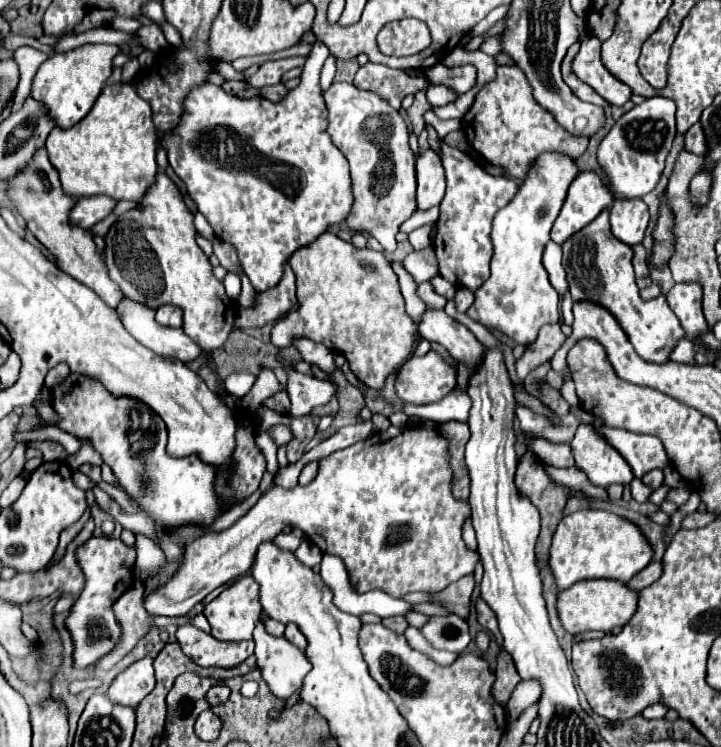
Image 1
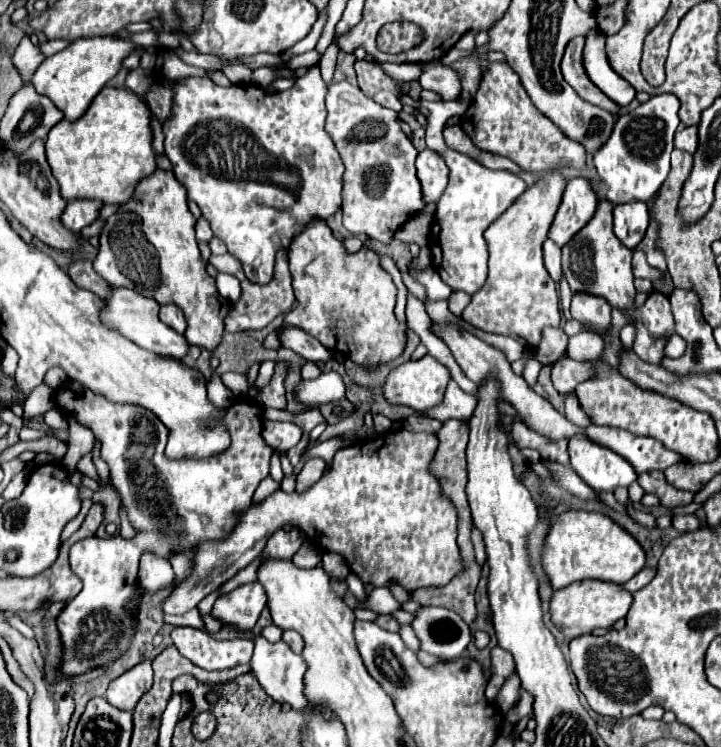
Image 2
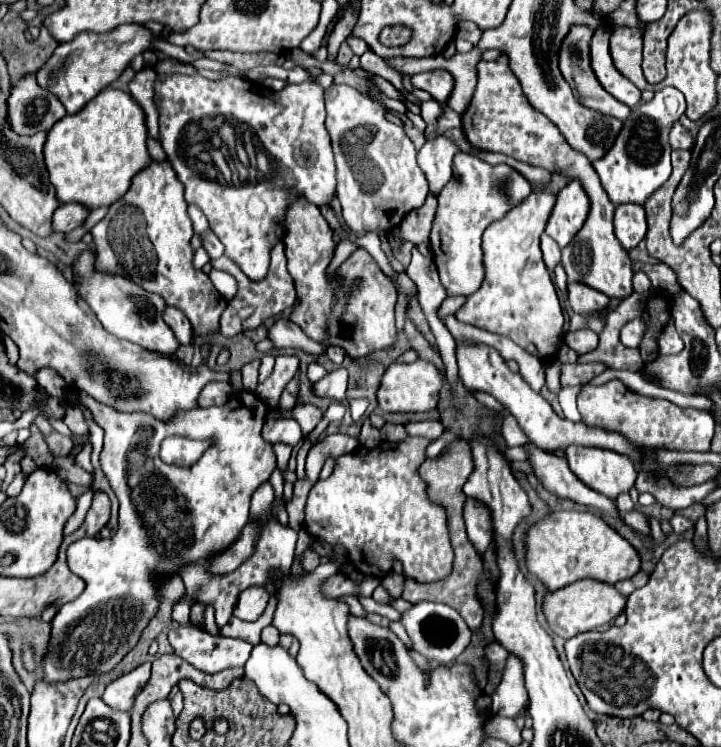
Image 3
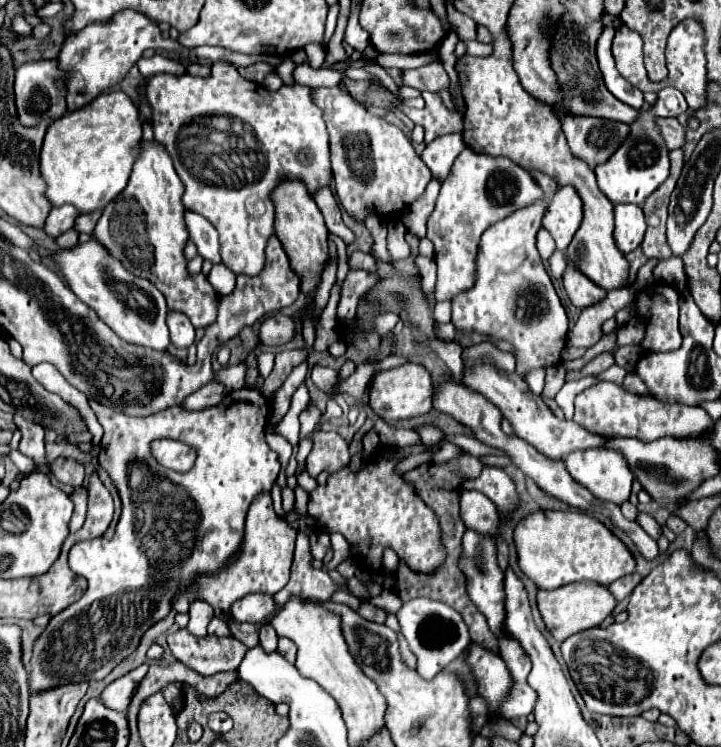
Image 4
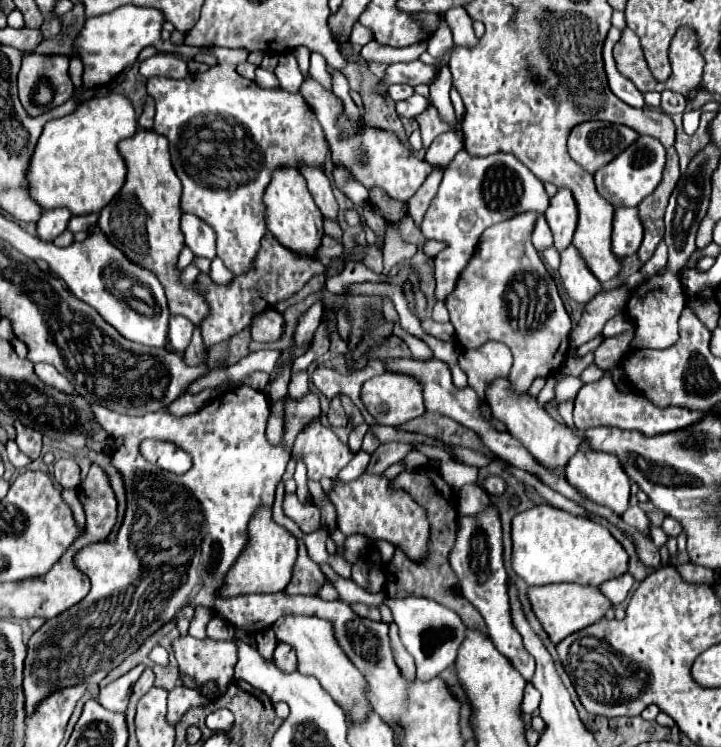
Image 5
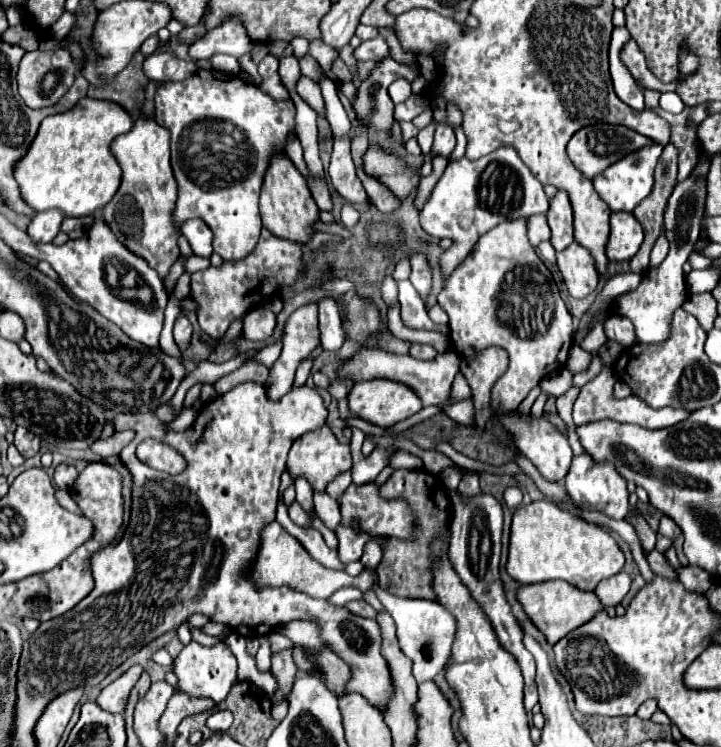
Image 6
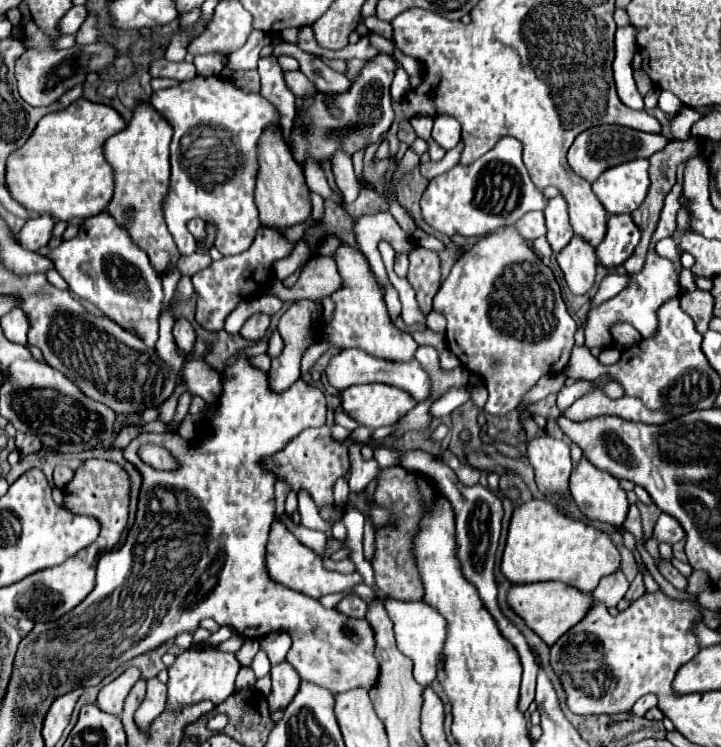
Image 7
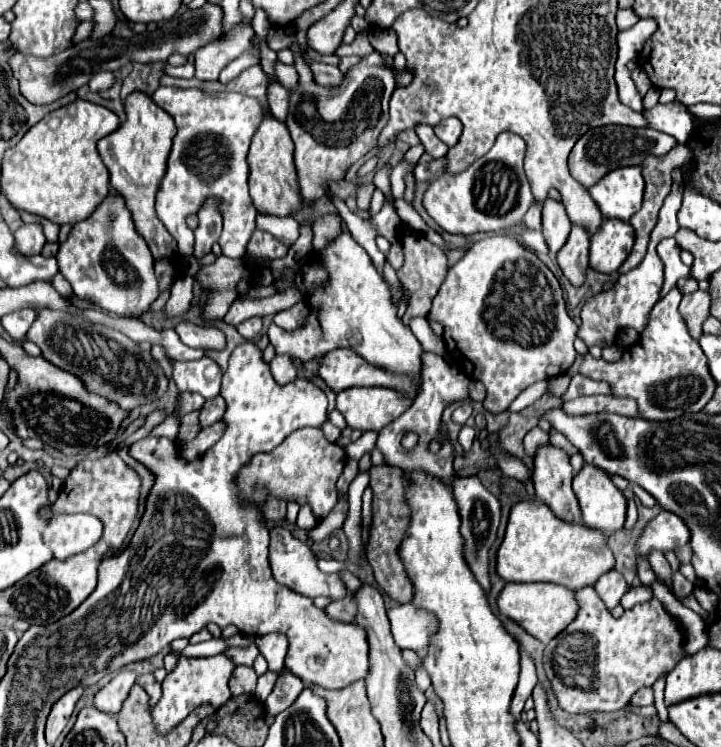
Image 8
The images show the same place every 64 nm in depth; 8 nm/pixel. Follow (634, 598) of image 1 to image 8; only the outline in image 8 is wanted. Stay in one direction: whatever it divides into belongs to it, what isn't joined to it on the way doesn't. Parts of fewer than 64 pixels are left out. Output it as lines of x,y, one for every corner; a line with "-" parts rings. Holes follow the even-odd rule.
552,582
506,584
498,596
498,608
504,616
516,620
526,632
530,632
534,638
538,638
544,644
552,640
556,634
560,634
576,618
576,612
580,610
576,592

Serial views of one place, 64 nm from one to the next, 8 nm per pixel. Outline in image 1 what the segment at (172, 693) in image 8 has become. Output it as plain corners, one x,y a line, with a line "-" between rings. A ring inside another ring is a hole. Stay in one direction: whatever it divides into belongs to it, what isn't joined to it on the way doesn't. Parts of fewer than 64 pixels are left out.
190,624
178,626
176,638
188,658
200,666
234,668
254,654
252,640
248,642
220,642
212,634
206,634

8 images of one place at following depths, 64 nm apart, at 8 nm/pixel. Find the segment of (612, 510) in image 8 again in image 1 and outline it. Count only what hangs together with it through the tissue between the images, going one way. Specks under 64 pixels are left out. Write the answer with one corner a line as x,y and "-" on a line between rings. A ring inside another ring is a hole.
582,424
570,446
576,458
576,466
586,472
592,484
606,488
614,482
632,482
634,474
628,462
604,440
604,436
600,436
592,424

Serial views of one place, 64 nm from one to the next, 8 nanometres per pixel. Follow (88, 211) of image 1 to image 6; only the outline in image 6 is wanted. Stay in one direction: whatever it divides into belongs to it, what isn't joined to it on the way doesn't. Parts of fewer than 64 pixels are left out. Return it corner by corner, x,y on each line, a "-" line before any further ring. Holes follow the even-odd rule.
48,210
48,212
38,212
30,226
28,226
28,236
34,242
52,242
54,236
60,232
60,224
64,220
64,212
60,210

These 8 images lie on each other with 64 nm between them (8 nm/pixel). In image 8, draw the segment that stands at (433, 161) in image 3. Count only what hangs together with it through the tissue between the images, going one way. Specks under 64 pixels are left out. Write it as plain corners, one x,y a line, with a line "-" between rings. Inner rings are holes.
446,118
440,124
434,126
434,134
446,144
446,146
454,146
462,134
462,122
458,118

